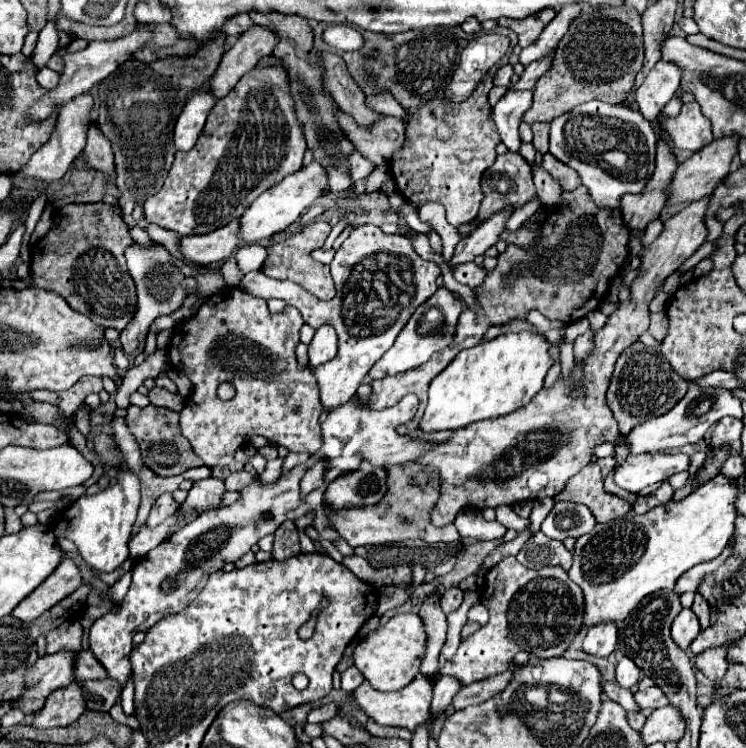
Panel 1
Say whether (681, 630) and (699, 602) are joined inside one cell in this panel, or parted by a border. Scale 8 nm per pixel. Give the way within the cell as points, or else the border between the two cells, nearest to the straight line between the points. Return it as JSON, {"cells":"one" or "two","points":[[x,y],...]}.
{"cells":"two","points":[[692,608],[692,611],[694,611],[694,613],[698,616],[701,630]]}

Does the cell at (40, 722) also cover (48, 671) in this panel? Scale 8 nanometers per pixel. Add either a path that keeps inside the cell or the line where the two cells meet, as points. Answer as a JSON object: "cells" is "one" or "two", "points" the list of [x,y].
{"cells":"two","points":[[39,712],[44,707],[46,699],[52,691],[58,690],[60,687],[67,687],[70,683],[77,681]]}

